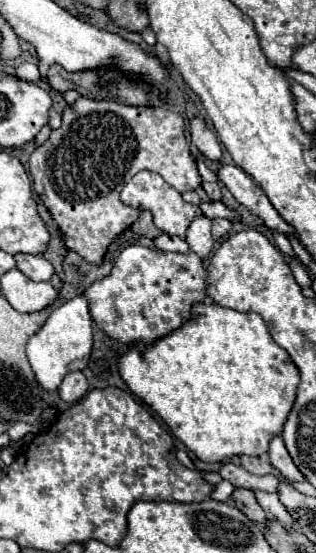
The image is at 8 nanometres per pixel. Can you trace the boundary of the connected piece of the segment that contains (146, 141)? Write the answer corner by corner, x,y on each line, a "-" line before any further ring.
79,97
73,105
65,107
63,125
57,131
51,131
49,141
37,147
31,155
35,191
39,193
41,201
47,203
47,209
57,227
65,233
65,245
93,265
103,263
103,257
113,239
129,229
139,217
141,209
121,203
119,193
129,177
143,169
159,173
179,193
193,191
201,185
201,175
185,139
185,121
179,113
163,107
133,107
115,101
91,101

